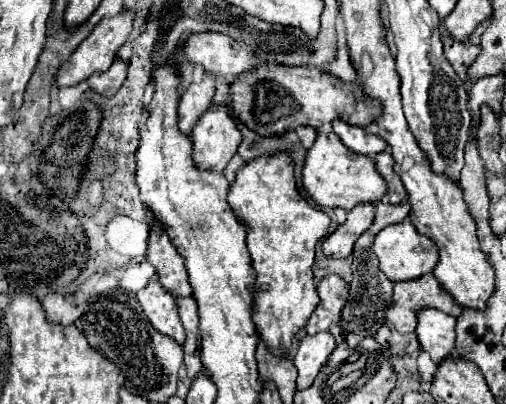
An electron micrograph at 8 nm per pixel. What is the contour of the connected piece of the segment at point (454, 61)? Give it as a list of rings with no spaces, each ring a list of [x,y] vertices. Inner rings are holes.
[[[444,36],[442,42],[444,42],[444,56],[448,58],[448,62],[452,64],[456,74],[462,80],[466,80],[466,72],[468,72],[470,64],[476,60],[480,46],[472,44],[470,40],[462,40],[462,42],[452,40],[452,36]]]

